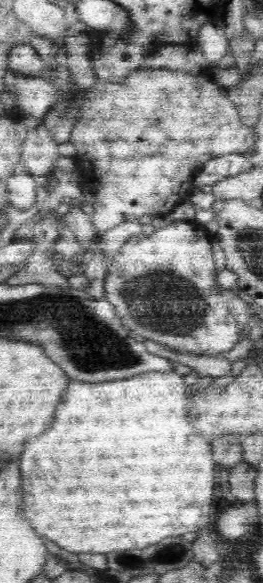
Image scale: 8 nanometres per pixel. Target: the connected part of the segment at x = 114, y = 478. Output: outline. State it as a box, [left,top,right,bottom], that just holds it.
[19,372,215,554]

